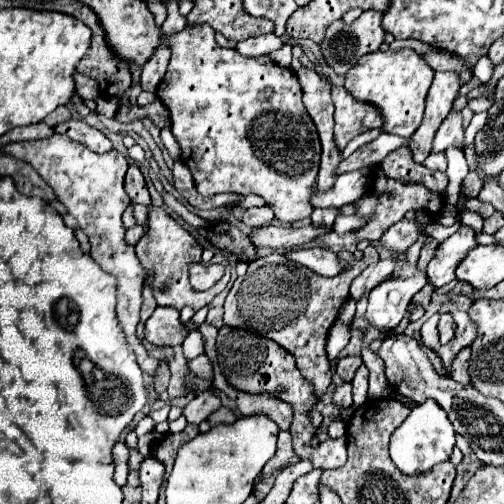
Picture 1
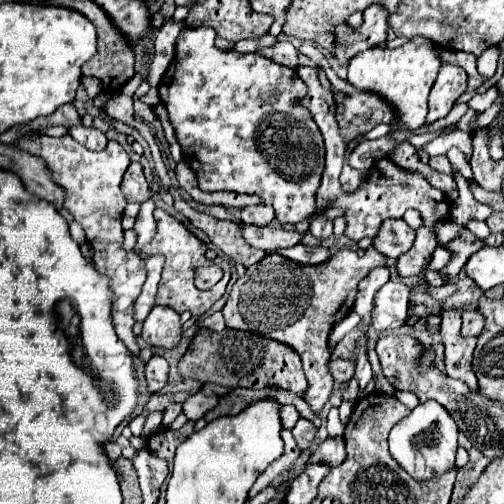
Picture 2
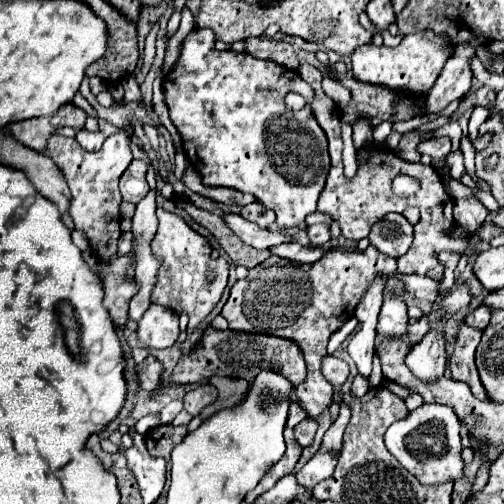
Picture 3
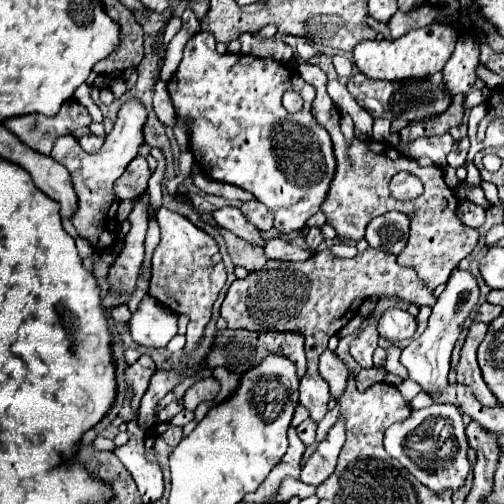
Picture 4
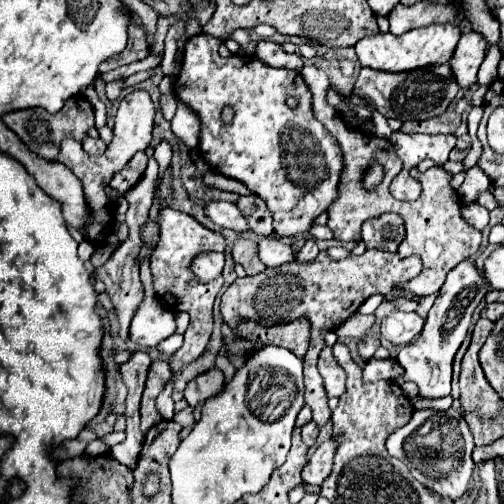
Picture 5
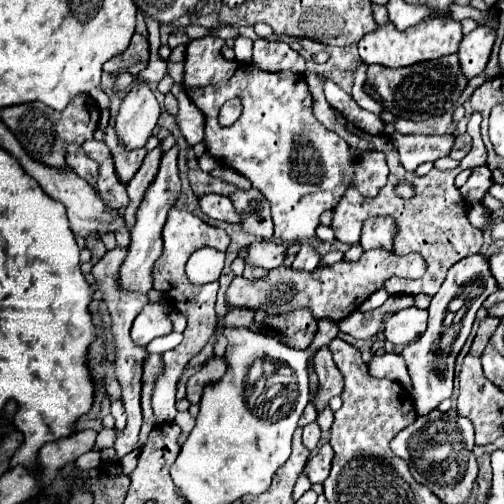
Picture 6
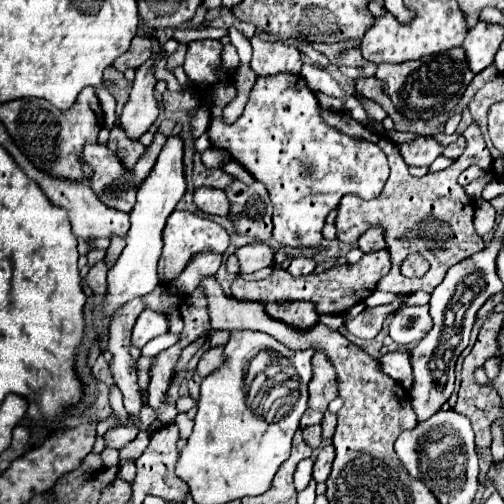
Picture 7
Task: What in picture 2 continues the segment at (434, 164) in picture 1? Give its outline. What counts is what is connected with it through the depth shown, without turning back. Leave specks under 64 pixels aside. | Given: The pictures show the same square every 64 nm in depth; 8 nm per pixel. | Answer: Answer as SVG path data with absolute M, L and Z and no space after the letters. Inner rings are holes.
M432 156L428 160L428 166L434 168L434 170L438 170L438 172L444 172L444 174L450 174L452 172L452 166L450 166L450 162L448 162L446 156Z

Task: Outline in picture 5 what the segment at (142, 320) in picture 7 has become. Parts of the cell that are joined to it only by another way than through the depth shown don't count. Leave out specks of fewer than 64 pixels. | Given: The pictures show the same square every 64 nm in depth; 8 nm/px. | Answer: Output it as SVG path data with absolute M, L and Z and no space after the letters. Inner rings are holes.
M150 257L140 265L140 280L144 286L144 300L140 302L132 324L130 324L130 340L140 346L158 346L162 340L176 332L176 320L172 308L164 304L164 300L156 300L152 290L152 272Z

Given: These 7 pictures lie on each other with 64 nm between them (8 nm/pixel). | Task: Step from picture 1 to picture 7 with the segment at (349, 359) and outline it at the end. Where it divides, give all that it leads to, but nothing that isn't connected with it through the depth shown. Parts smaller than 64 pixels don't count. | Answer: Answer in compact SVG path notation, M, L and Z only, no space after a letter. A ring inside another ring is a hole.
M316 352L312 356L312 368L314 368L314 376L310 380L308 406L314 410L320 410L320 412L326 412L328 402L338 396L336 370L324 352Z

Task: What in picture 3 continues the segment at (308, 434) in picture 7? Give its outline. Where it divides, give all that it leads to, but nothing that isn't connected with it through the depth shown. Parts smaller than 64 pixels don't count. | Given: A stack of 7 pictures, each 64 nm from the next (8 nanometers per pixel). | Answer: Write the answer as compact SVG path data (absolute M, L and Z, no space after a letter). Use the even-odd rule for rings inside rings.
M309 417L296 425L296 428L294 428L294 436L296 436L296 440L298 440L298 444L300 444L302 448L306 448L306 446L310 446L310 444L312 444L317 428L317 421Z

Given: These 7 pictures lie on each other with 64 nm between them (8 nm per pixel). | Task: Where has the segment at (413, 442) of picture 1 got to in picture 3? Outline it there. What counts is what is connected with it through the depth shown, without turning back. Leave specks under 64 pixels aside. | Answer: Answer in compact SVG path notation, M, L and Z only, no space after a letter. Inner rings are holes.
M422 404L412 410L404 420L392 424L386 432L388 452L412 474L420 484L444 484L462 476L464 462L460 458L460 420L452 408L442 404Z

